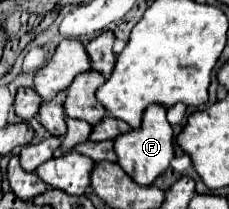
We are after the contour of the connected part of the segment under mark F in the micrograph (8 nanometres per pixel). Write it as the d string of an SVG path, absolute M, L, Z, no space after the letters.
M150 105L144 111L142 117L142 125L140 129L132 129L128 133L122 133L114 139L114 147L118 153L118 163L122 165L122 169L140 185L150 185L154 183L154 179L164 173L172 159L176 157L174 153L174 131L172 125L166 119L166 109L164 105Z

